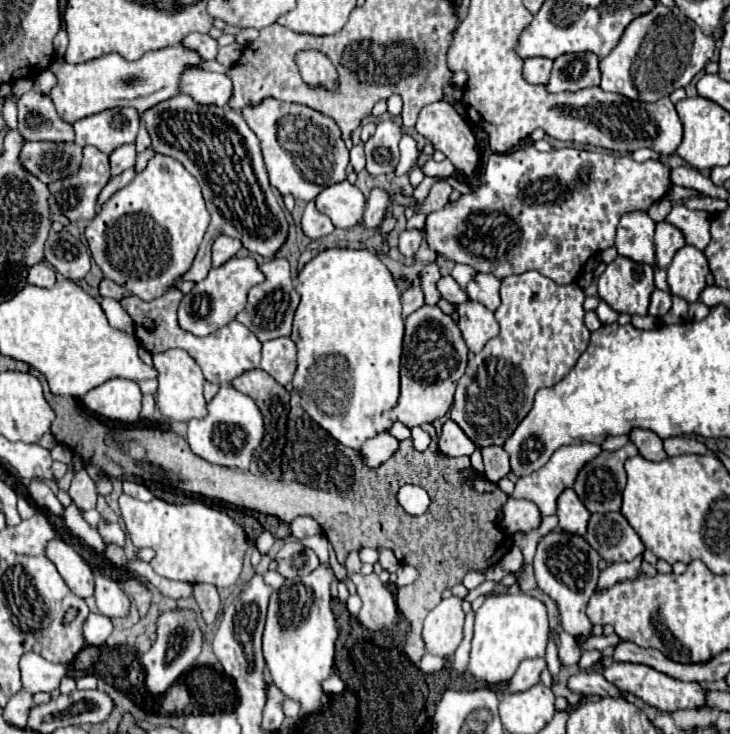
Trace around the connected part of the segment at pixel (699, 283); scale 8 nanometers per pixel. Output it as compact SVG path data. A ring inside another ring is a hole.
M686 245L680 251L676 251L666 273L668 273L670 293L684 297L688 303L694 303L702 293L702 289L706 287L710 265L700 249Z

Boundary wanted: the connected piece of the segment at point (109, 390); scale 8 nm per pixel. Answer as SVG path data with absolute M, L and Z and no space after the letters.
M108 379L106 383L90 389L82 401L96 415L122 423L134 423L140 417L142 391L136 381Z

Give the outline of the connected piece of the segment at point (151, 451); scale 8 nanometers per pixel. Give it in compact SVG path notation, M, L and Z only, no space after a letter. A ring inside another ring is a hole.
M44 385L44 399L50 403L50 407L54 409L56 413L56 419L52 423L52 435L56 437L58 443L70 447L72 453L76 453L86 465L96 465L100 467L108 477L122 477L122 475L138 475L142 479L150 479L150 481L166 481L166 485L172 485L172 487L180 487L182 491L188 491L188 493L196 493L196 495L202 495L202 497L210 497L210 499L220 499L220 501L226 501L226 503L232 503L236 507L244 507L244 509L252 509L252 511L258 511L258 513L266 513L266 515L274 515L278 517L280 521L284 523L290 523L294 521L296 517L302 517L302 515L308 515L312 519L318 521L318 525L322 527L324 535L328 537L328 541L332 543L334 551L336 551L336 557L338 557L338 563L344 565L346 563L346 557L350 551L360 551L362 547L384 547L384 549L390 549L394 551L396 559L400 563L406 563L406 565L412 565L418 569L418 581L414 581L412 585L408 587L402 587L396 595L396 601L398 601L398 609L400 613L412 623L412 631L406 639L406 645L404 645L404 651L406 655L410 657L410 661L414 665L420 663L420 657L424 655L424 641L422 641L422 623L428 615L428 611L432 607L436 607L440 603L440 595L444 589L456 585L462 581L464 573L470 571L470 569L480 569L484 567L484 559L476 561L472 557L476 555L468 555L464 551L464 559L462 563L458 561L460 557L452 557L450 561L444 561L444 555L442 555L442 533L452 533L448 529L456 529L458 525L454 523L480 523L478 531L480 533L504 533L502 529L498 529L494 525L496 521L496 515L498 515L498 507L502 505L502 501L506 501L506 493L502 489L496 489L494 493L478 493L474 491L472 487L466 485L464 481L464 475L462 475L462 469L470 467L470 459L468 457L442 457L438 453L438 439L436 439L436 433L434 433L434 427L430 423L422 425L422 429L430 435L430 445L426 451L416 451L414 445L412 445L412 437L402 441L400 443L400 449L394 457L390 457L388 461L384 461L378 469L370 469L364 461L362 461L362 455L350 447L344 447L342 443L338 443L330 433L326 433L316 421L310 419L310 415L302 409L300 405L300 399L298 397L292 397L292 411L288 415L288 437L286 437L286 443L294 443L294 445L288 445L288 447L298 447L298 449L304 449L304 461L298 461L294 463L290 459L290 463L284 463L282 465L282 477L280 481L268 481L268 479L258 479L258 477L252 477L252 473L244 471L244 469L234 469L234 467L220 467L220 465L212 465L208 461L204 461L202 457L194 455L190 451L190 445L184 437L180 437L178 433L174 431L160 431L160 429L142 429L142 427L136 427L136 429L130 429L130 441L116 441L116 439L110 439L108 437L108 427L104 427L96 417L92 417L90 413L82 417L76 401L72 397L62 397L62 395L54 395L50 393L48 385ZM408 473L410 473L410 483L414 485L420 485L428 491L432 503L430 503L430 509L420 515L420 517L412 517L408 515L396 501L396 493L400 489L402 483L406 483L408 479Z

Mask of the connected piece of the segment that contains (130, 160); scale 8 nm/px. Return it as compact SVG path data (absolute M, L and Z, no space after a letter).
M122 145L116 151L110 153L110 167L112 167L112 175L120 175L122 171L134 167L136 163L136 147L130 145Z

